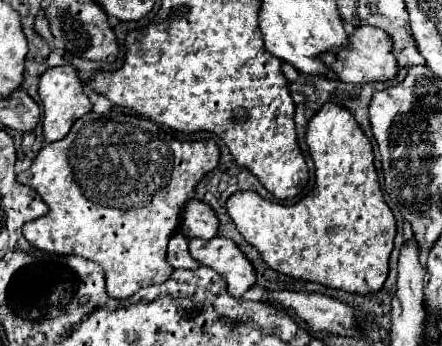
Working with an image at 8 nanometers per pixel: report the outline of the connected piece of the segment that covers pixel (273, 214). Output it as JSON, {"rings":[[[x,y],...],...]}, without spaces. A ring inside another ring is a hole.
{"rings":[[[326,104],[308,122],[306,144],[316,166],[316,184],[308,196],[304,196],[298,204],[284,206],[278,202],[270,202],[256,192],[236,192],[226,204],[228,214],[246,242],[250,242],[262,254],[264,262],[268,262],[276,272],[296,280],[318,282],[328,288],[362,296],[378,292],[388,278],[388,260],[394,246],[396,220],[380,190],[370,140],[366,138],[358,122],[350,118],[348,110]]]}

